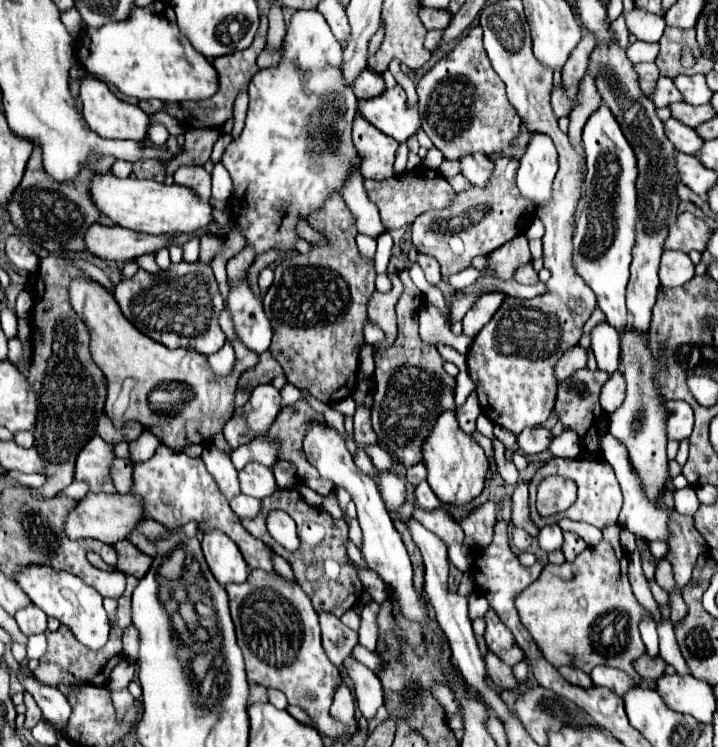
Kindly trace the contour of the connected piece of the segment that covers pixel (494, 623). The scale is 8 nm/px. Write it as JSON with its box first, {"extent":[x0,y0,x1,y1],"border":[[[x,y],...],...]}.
{"extent":[484,610,524,666],"border":[[[488,610],[484,618],[486,618],[484,638],[486,638],[488,650],[494,650],[494,654],[504,664],[508,664],[508,666],[518,664],[524,658],[524,652],[518,648],[518,644],[514,642],[512,634],[506,630],[506,626],[500,624],[500,618],[496,616],[496,612],[494,610]]]}

